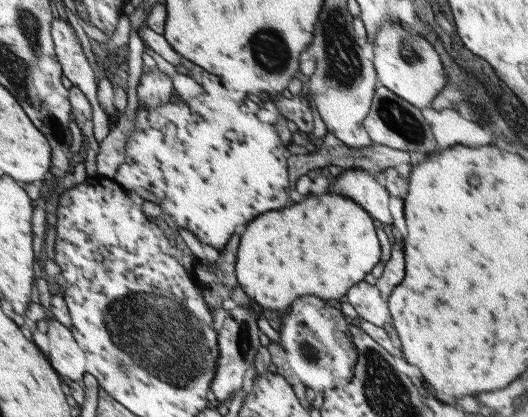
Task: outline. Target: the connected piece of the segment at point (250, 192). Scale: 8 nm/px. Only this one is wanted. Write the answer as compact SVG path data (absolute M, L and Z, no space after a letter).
M170 102L169 104L162 104L161 106L139 106L137 111L137 120L135 130L130 134L131 138L128 138L127 147L125 147L125 156L129 156L133 160L133 168L139 168L139 182L145 190L153 192L161 204L160 208L164 212L164 217L167 222L170 223L172 228L177 226L186 228L189 232L192 232L197 239L201 240L209 246L215 248L223 248L233 234L235 234L235 228L237 226L245 226L247 222L251 222L253 218L257 218L259 214L263 212L269 212L269 210L279 210L283 206L287 206L287 200L289 200L289 176L287 176L287 148L285 144L281 142L277 130L273 128L273 124L265 124L261 122L255 114L251 114L247 110L245 104L233 104L235 106L235 120L233 120L233 128L231 130L225 130L225 120L219 124L215 120L205 120L201 114L193 112L187 103L179 104L178 102Z

